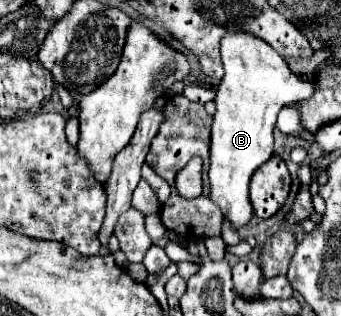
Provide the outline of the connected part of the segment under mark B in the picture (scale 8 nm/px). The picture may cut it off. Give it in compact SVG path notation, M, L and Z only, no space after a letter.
M244 31L226 33L220 41L222 49L222 63L224 63L224 77L216 91L216 115L212 121L212 147L210 147L210 189L212 189L212 201L218 203L220 211L232 221L232 225L238 229L240 225L246 225L252 217L252 205L248 197L248 185L252 173L262 167L272 157L272 131L276 125L276 117L280 109L286 103L294 103L296 99L308 99L312 95L312 83L294 75L286 61L260 37Z

